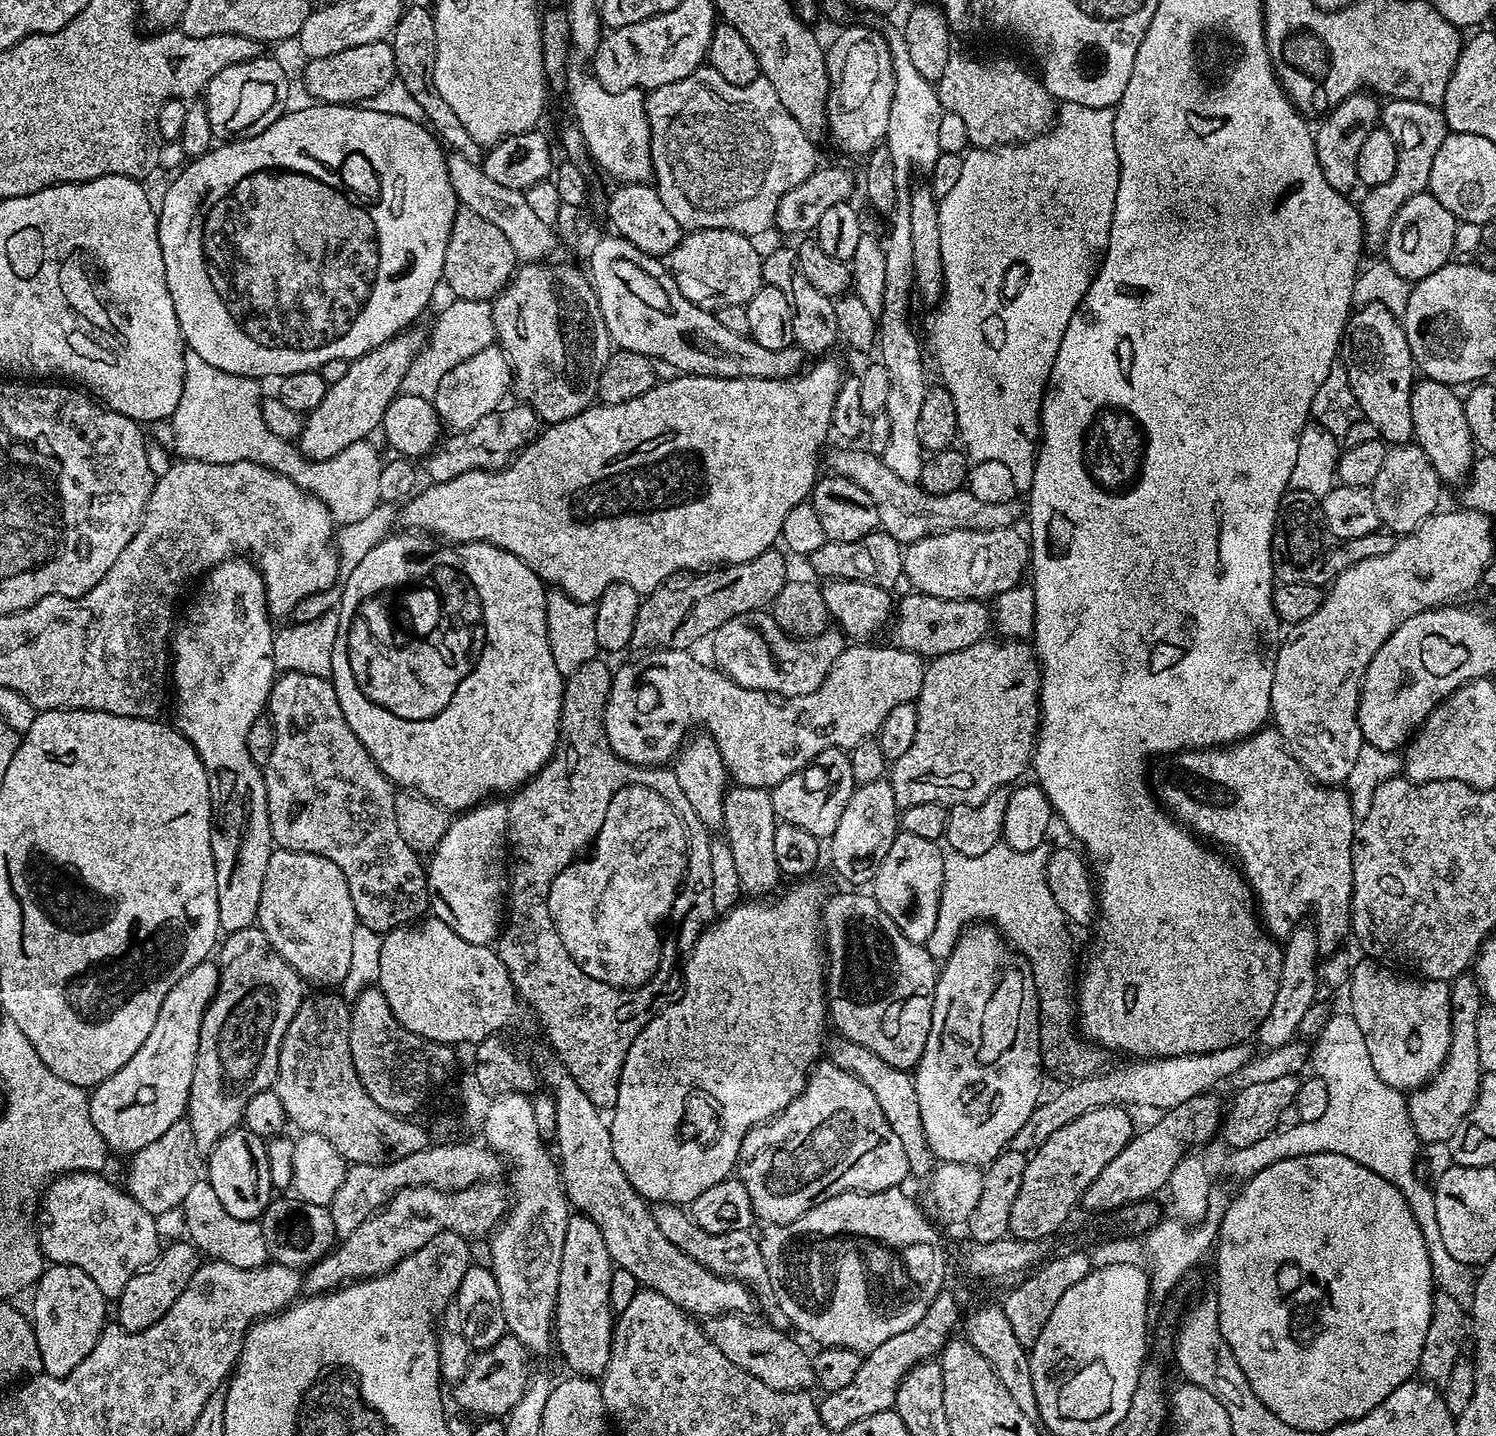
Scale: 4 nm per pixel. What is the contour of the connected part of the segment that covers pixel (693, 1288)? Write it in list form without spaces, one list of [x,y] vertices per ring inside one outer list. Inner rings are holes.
[[[549,1058],[544,1064],[544,1072],[542,1068],[542,1080],[548,1083],[547,1091],[551,1093],[555,1105],[555,1113],[557,1115],[557,1128],[554,1137],[556,1148],[560,1151],[558,1154],[558,1167],[560,1169],[560,1179],[564,1181],[564,1195],[568,1198],[568,1203],[581,1216],[588,1216],[590,1222],[594,1222],[594,1226],[598,1226],[598,1230],[602,1230],[602,1242],[606,1242],[606,1250],[610,1254],[613,1265],[622,1270],[630,1270],[630,1274],[634,1274],[637,1285],[654,1290],[658,1294],[664,1295],[665,1298],[670,1298],[670,1302],[674,1302],[674,1306],[678,1306],[682,1311],[691,1314],[696,1318],[711,1318],[713,1316],[722,1316],[725,1314],[744,1314],[747,1313],[748,1307],[753,1307],[754,1301],[752,1293],[748,1291],[745,1284],[739,1284],[736,1280],[731,1280],[725,1276],[714,1274],[710,1270],[706,1270],[706,1266],[699,1264],[694,1258],[690,1258],[690,1254],[686,1254],[682,1250],[678,1250],[678,1246],[674,1246],[674,1242],[670,1242],[663,1236],[662,1230],[658,1230],[658,1222],[654,1222],[652,1217],[652,1208],[649,1201],[640,1196],[634,1190],[634,1186],[630,1186],[630,1182],[626,1178],[626,1174],[622,1174],[622,1166],[618,1166],[618,1158],[614,1158],[614,1142],[612,1141],[612,1129],[609,1121],[602,1117],[601,1109],[594,1106],[594,1102],[590,1102],[590,1098],[586,1098],[586,1094],[582,1094],[582,1086],[578,1086],[578,1082],[574,1082],[574,1078],[568,1075],[566,1066],[560,1060]]]

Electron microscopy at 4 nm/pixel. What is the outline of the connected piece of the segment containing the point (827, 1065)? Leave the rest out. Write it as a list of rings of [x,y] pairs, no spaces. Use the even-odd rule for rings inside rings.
[[[831,1062],[817,1063],[812,1071],[808,1073],[808,1078],[804,1081],[803,1090],[777,1116],[773,1116],[771,1120],[765,1123],[756,1124],[748,1130],[746,1138],[742,1138],[738,1161],[738,1179],[744,1183],[746,1191],[750,1193],[750,1202],[754,1202],[757,1221],[763,1222],[765,1220],[763,1223],[768,1226],[794,1222],[802,1214],[809,1212],[814,1205],[821,1204],[823,1200],[828,1200],[831,1196],[837,1196],[843,1192],[881,1192],[887,1188],[901,1187],[905,1183],[903,1180],[909,1179],[909,1176],[910,1173],[905,1151],[902,1150],[901,1139],[894,1134],[890,1123],[886,1120],[885,1115],[882,1114],[881,1107],[878,1106],[877,1099],[870,1092],[870,1088],[864,1086],[854,1074],[848,1073]]]

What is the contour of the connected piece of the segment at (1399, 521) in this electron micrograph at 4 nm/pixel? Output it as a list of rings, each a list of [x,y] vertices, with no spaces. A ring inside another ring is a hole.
[[[1409,442],[1389,447],[1386,459],[1382,461],[1382,470],[1371,486],[1381,525],[1393,534],[1415,532],[1423,520],[1430,518],[1441,507],[1440,488],[1440,475],[1419,444]]]

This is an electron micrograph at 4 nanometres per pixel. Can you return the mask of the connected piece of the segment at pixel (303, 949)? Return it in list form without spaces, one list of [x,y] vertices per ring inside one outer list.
[[[277,847],[266,862],[262,898],[256,915],[258,927],[301,980],[309,985],[340,986],[350,969],[354,930],[358,926],[350,886],[330,858]]]

